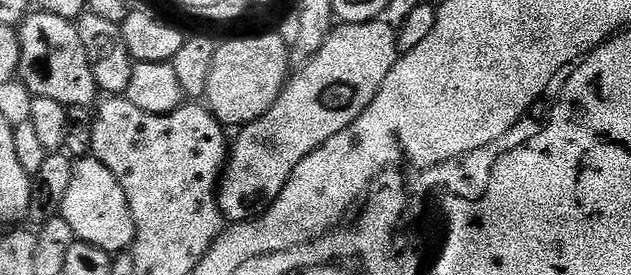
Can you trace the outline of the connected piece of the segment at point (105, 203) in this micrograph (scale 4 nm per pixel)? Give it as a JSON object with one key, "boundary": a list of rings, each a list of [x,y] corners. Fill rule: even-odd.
{"boundary":[[[94,158],[76,160],[72,165],[70,190],[66,190],[66,198],[58,209],[59,215],[70,222],[70,230],[74,230],[77,240],[90,242],[90,246],[102,246],[102,250],[119,254],[131,249],[132,239],[136,236],[134,218],[130,214],[130,206],[126,202],[126,194],[118,182],[118,178],[102,162]]]}

